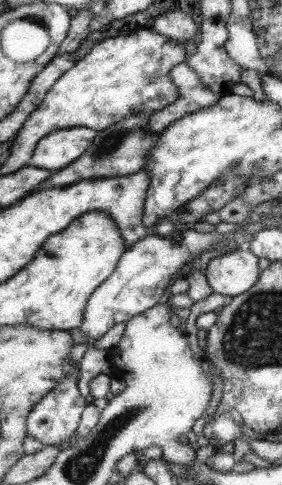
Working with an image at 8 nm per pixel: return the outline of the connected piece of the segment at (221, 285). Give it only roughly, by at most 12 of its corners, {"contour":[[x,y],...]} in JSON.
{"contour":[[249,249],[217,256],[206,279],[227,298],[258,282],[259,257]]}

